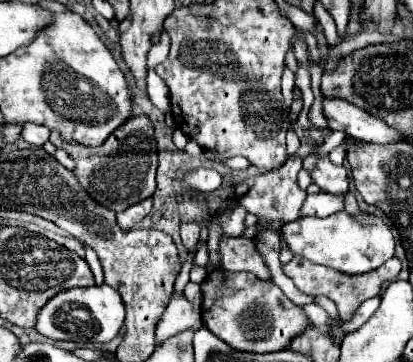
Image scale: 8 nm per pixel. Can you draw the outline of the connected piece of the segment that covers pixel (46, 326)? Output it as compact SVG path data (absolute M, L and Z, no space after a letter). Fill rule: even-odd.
M107 284L91 288L71 288L51 298L37 314L35 330L53 340L71 340L77 344L111 342L125 320L125 306L119 292Z

